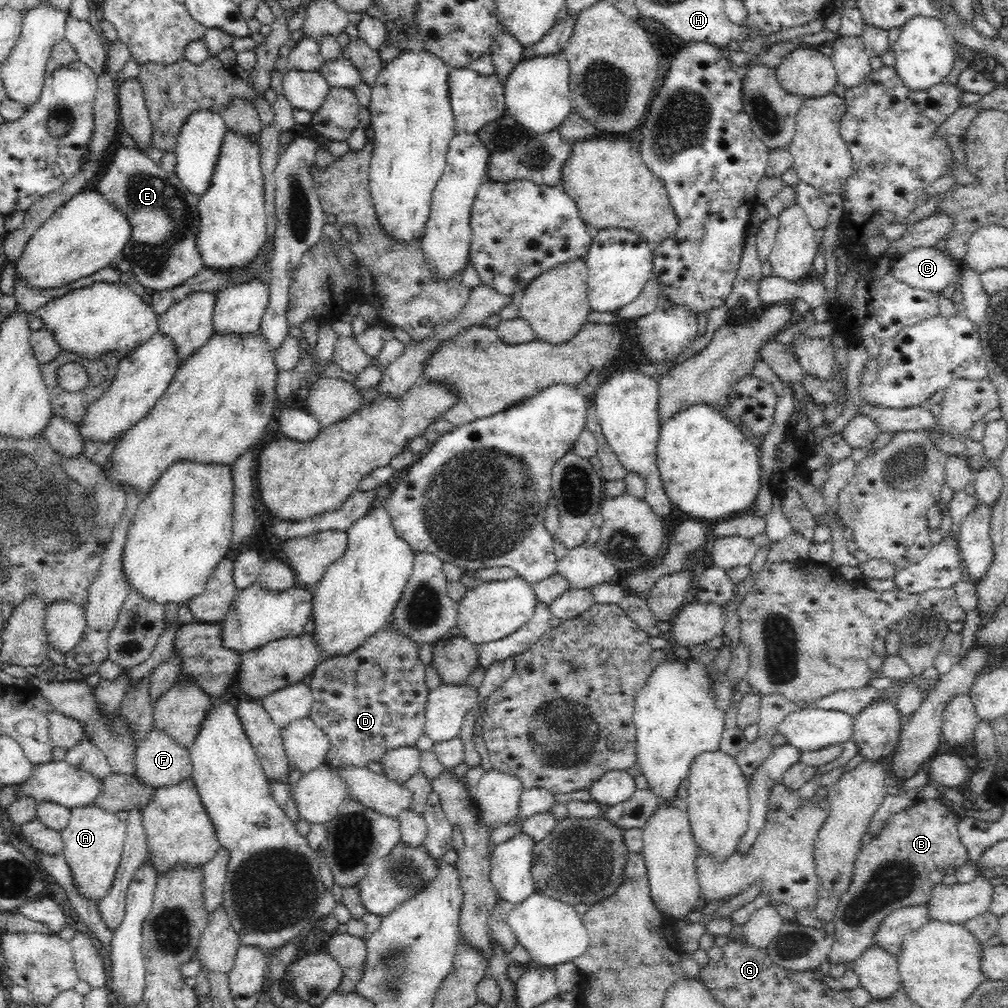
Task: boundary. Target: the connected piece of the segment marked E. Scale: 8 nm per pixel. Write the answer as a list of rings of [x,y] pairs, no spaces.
[[[116,146],[95,185],[128,215],[132,238],[123,254],[136,280],[149,292],[173,289],[202,270],[204,261],[196,246],[199,196],[190,192],[175,172],[167,172],[139,150]]]

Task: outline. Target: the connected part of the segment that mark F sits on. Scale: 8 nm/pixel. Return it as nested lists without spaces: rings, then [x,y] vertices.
[[[156,726],[136,747],[135,765],[134,774],[150,787],[168,786],[188,779],[193,768],[189,747]]]

